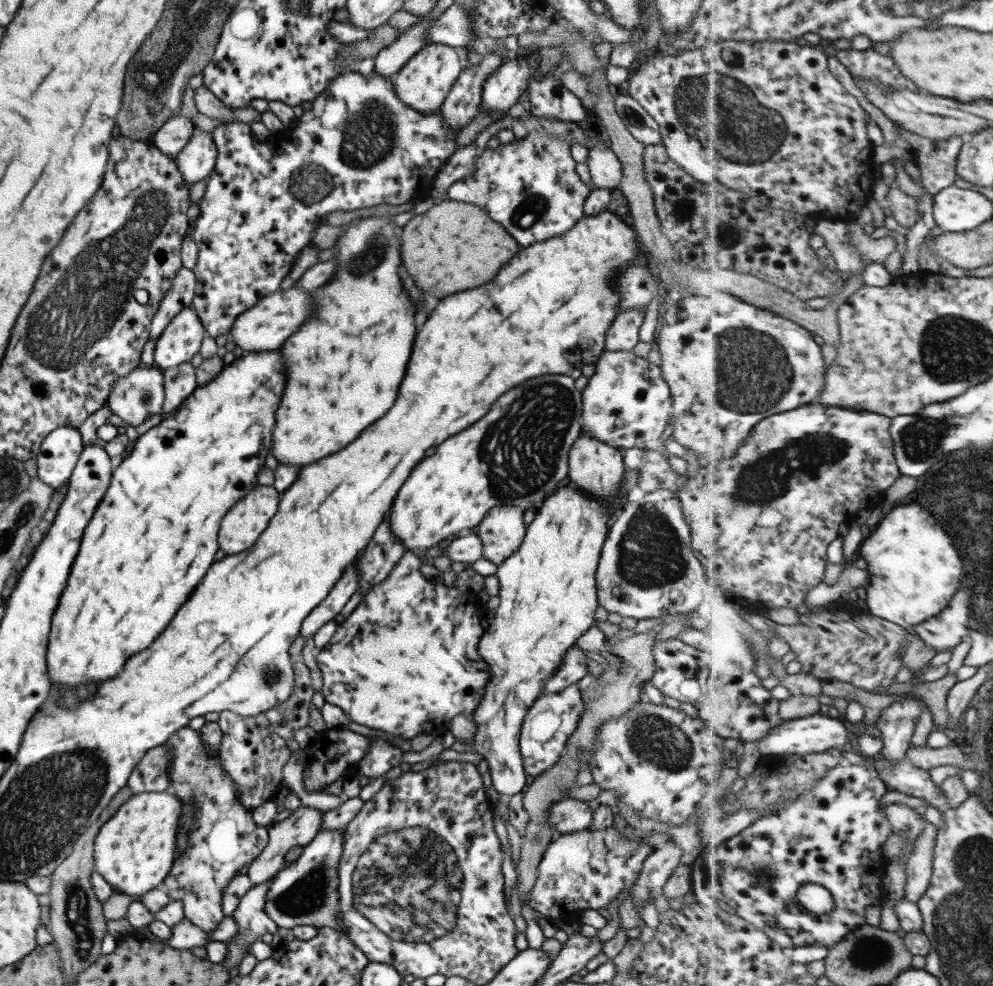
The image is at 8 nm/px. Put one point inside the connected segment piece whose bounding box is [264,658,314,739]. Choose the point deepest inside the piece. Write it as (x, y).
(286, 718)

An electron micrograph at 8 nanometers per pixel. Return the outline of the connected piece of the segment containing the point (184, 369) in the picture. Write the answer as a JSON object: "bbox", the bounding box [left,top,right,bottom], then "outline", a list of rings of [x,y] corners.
{"bbox":[160,362,196,417],"outline":[[[189,362],[162,369],[164,380],[164,399],[160,417],[169,416],[196,387],[194,368]]]}

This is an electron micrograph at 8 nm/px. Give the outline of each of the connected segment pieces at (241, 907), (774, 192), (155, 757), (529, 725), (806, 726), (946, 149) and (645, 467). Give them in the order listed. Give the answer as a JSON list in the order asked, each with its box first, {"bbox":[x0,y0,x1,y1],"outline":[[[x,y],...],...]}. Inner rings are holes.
[{"bbox":[221,878,277,970],"outline":[[[272,878],[261,884],[251,886],[232,912],[237,925],[237,936],[233,936],[232,942],[227,944],[227,955],[221,961],[221,966],[227,970],[239,966],[243,958],[249,954],[249,946],[260,940],[263,934],[273,935],[277,931],[276,924],[264,913],[266,892]]]},{"bbox":[626,40,877,220],"outline":[[[727,40],[720,44],[709,44],[700,49],[687,51],[670,51],[670,53],[655,53],[645,55],[644,50],[635,56],[635,62],[628,68],[626,78],[626,94],[629,95],[645,113],[658,124],[661,137],[660,143],[664,146],[666,155],[675,164],[678,164],[691,178],[699,182],[719,181],[729,188],[757,197],[772,208],[793,210],[806,216],[824,218],[821,212],[829,214],[829,220],[854,220],[863,205],[869,203],[873,196],[873,186],[877,183],[875,162],[873,162],[873,142],[867,136],[867,122],[871,122],[869,114],[859,106],[861,102],[845,91],[843,84],[837,80],[829,66],[827,54],[812,46],[799,46],[794,41],[781,42],[767,40],[767,42]],[[701,74],[727,74],[727,76],[743,76],[743,84],[751,84],[753,94],[757,100],[767,106],[775,108],[783,114],[785,124],[789,126],[789,136],[783,148],[767,162],[757,166],[745,166],[727,162],[717,150],[709,152],[697,140],[691,140],[677,118],[673,94],[677,84],[687,76],[701,76]]]},{"bbox":[126,745,170,795],"outline":[[[164,745],[150,748],[133,767],[126,787],[133,795],[139,793],[158,793],[169,786],[170,750]]]},{"bbox":[518,682,584,779],"outline":[[[574,682],[559,692],[541,694],[527,709],[519,732],[518,749],[528,779],[551,768],[559,760],[559,755],[565,748],[566,740],[575,731],[575,725],[579,722],[580,714],[584,709],[578,685],[577,682]]]},{"bbox":[757,713,853,759],"outline":[[[817,713],[808,717],[801,717],[789,721],[784,721],[777,728],[770,730],[770,733],[757,741],[757,751],[761,754],[761,759],[770,755],[783,754],[813,754],[815,752],[826,752],[831,749],[849,748],[853,745],[850,742],[849,730],[843,724],[842,718],[831,718],[828,715]]]},{"bbox":[894,124,965,194],"outline":[[[899,124],[894,125],[899,138],[910,142],[917,152],[922,183],[930,194],[939,194],[957,182],[957,178],[960,178],[958,156],[962,152],[965,137],[952,136],[945,140],[923,138]]]},{"bbox":[636,451,687,493],"outline":[[[653,451],[644,452],[642,462],[636,472],[636,485],[643,493],[651,493],[658,489],[675,493],[683,487],[687,478],[687,475],[679,476],[672,472],[666,457]]]}]

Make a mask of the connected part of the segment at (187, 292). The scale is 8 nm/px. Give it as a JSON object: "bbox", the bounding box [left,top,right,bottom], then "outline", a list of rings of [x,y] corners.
{"bbox":[148,266,195,340],"outline":[[[182,266],[175,273],[171,286],[161,298],[157,310],[153,313],[148,340],[155,340],[171,318],[183,307],[191,307],[190,302],[194,295],[195,283],[192,270]]]}

